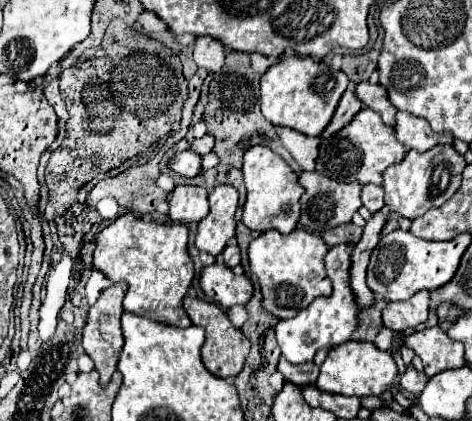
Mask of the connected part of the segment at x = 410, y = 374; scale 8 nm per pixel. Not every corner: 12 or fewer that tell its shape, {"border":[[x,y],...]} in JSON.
{"border":[[413,366],[401,376],[401,388],[411,394],[421,394],[427,376]]}

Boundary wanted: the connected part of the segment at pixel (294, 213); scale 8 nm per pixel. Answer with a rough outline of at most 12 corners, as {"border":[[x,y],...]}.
{"border":[[267,146],[243,158],[251,230],[291,232],[303,188]]}

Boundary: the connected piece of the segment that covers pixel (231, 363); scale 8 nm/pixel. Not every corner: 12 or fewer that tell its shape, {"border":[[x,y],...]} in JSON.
{"border":[[185,296],[183,308],[205,328],[205,368],[217,378],[241,372],[249,340],[213,302]]}

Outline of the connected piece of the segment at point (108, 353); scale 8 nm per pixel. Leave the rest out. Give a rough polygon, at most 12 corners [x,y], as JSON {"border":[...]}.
{"border":[[127,284],[91,306],[83,348],[105,388],[123,346],[119,318]]}

